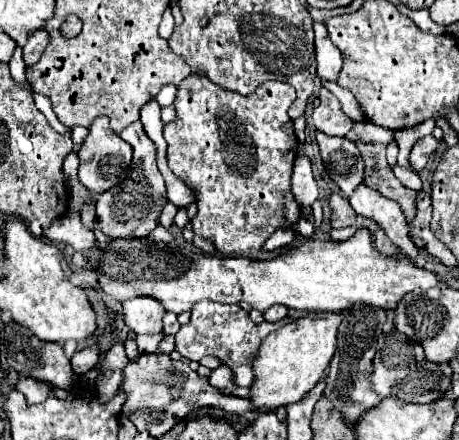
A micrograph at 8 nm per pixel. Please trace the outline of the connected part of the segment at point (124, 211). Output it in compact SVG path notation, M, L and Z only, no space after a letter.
M133 122L121 132L121 138L131 144L133 160L129 166L129 180L117 184L119 190L107 190L97 196L97 226L109 238L147 238L157 226L157 218L167 202L163 176L155 164L155 144L143 130L141 122Z

